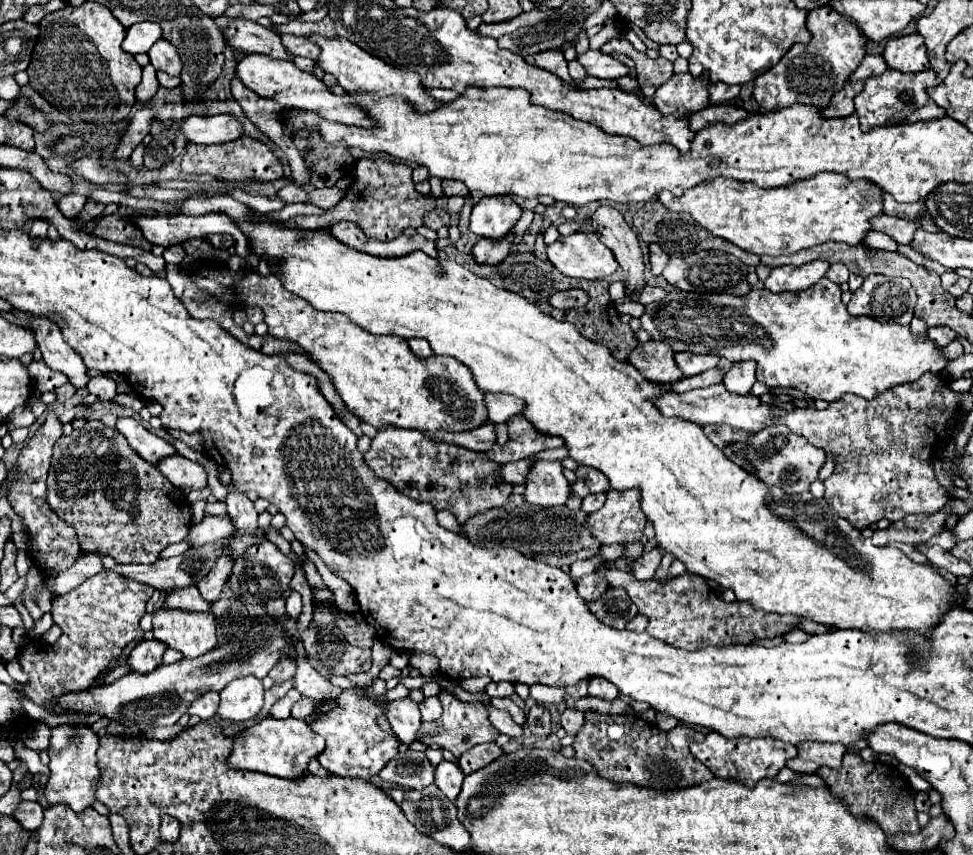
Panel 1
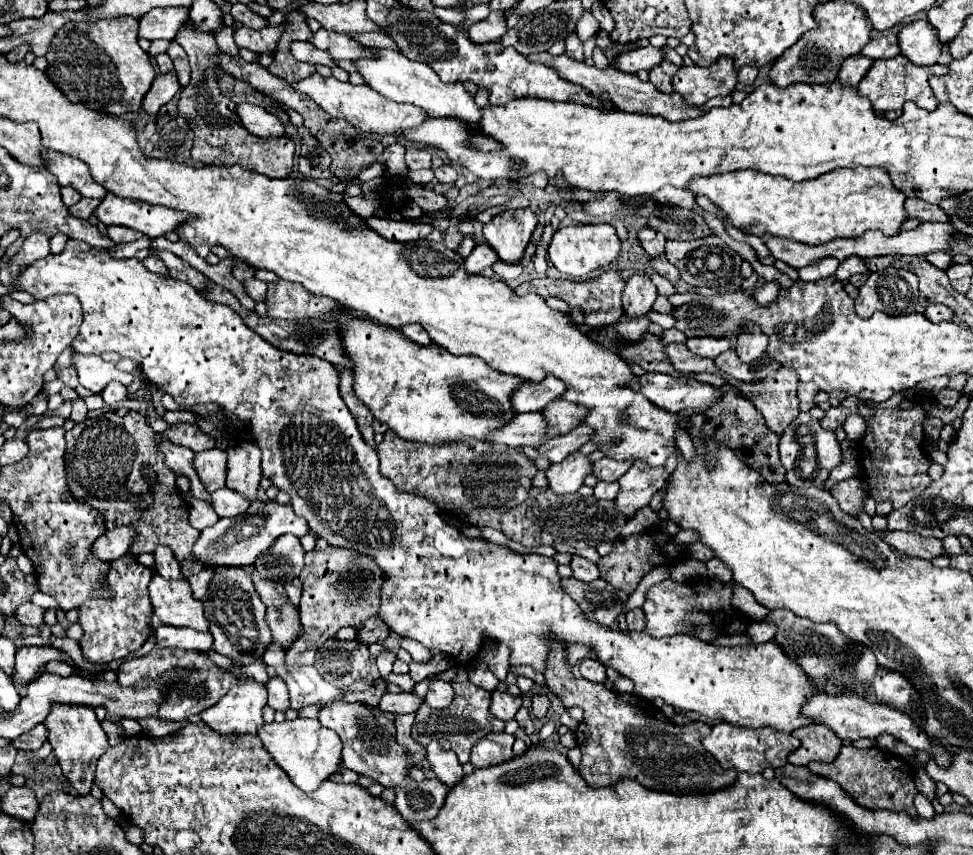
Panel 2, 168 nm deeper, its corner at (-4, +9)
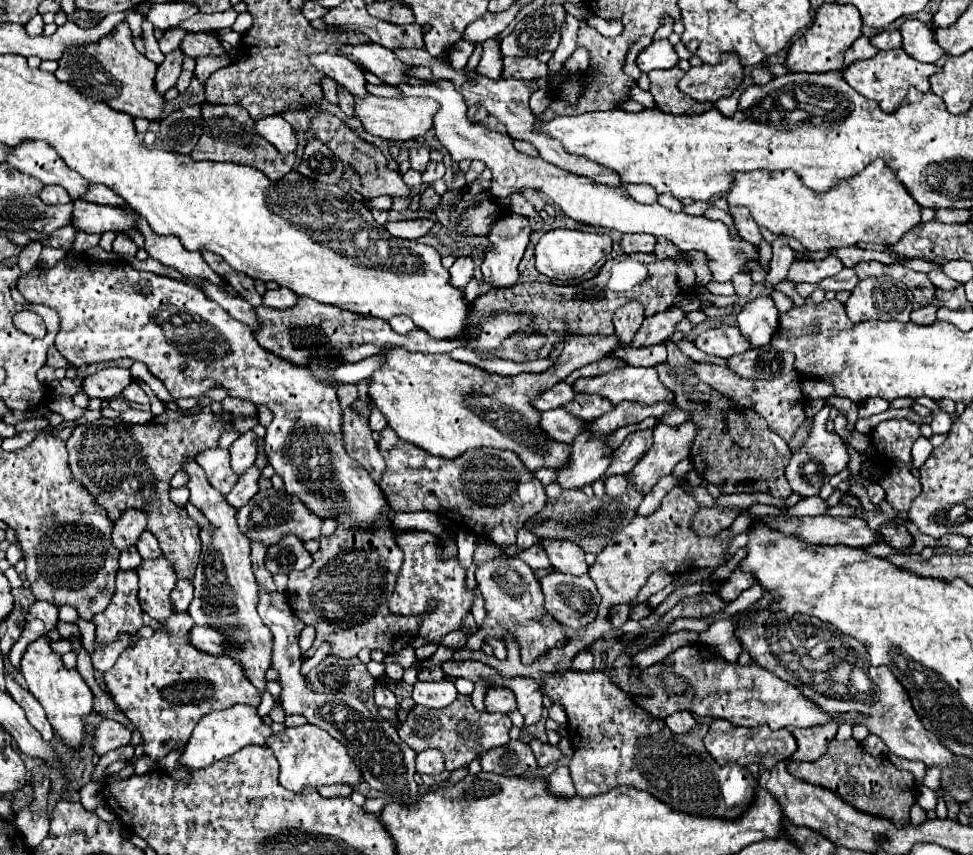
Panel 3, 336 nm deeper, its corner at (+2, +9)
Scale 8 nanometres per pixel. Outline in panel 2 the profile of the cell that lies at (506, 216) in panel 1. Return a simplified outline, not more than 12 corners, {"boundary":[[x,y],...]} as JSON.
{"boundary":[[505,210],[483,236],[501,262],[521,262],[537,218]]}

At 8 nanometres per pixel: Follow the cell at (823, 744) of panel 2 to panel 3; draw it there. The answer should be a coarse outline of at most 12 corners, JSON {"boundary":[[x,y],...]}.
{"boundary":[[837,724],[789,728],[797,740],[791,760],[819,760]]}

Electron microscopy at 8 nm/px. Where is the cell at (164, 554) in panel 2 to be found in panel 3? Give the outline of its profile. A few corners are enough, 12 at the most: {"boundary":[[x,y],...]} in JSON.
{"boundary":[[143,532],[137,550],[143,560],[163,556],[151,532]]}

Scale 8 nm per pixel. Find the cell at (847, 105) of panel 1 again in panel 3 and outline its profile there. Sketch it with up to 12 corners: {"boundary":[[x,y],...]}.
{"boundary":[[861,36],[845,52],[845,68],[877,54],[869,38]]}

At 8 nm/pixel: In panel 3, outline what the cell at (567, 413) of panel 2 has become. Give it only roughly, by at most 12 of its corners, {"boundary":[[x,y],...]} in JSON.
{"boundary":[[577,394],[565,410],[581,420],[595,420],[613,404],[595,394]]}

